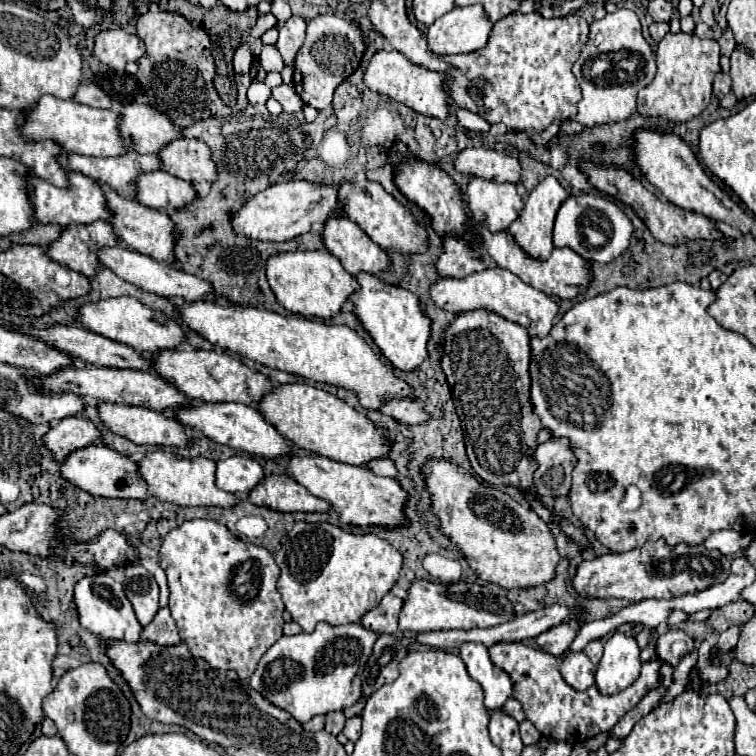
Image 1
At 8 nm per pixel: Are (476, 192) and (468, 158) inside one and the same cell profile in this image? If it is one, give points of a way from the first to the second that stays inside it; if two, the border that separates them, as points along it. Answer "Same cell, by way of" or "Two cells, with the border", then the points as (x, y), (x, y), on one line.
Two cells, with the border (471, 178), (480, 177), (481, 179), (486, 179), (487, 181), (494, 181), (496, 184), (516, 184)

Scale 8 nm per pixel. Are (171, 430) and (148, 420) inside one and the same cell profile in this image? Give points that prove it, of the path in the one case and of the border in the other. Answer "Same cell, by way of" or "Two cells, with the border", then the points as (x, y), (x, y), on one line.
Same cell, by way of (166, 424)

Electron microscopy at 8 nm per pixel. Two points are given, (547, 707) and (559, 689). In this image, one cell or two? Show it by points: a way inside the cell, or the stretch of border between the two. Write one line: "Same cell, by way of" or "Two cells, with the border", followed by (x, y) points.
Same cell, by way of (552, 706), (554, 694)

